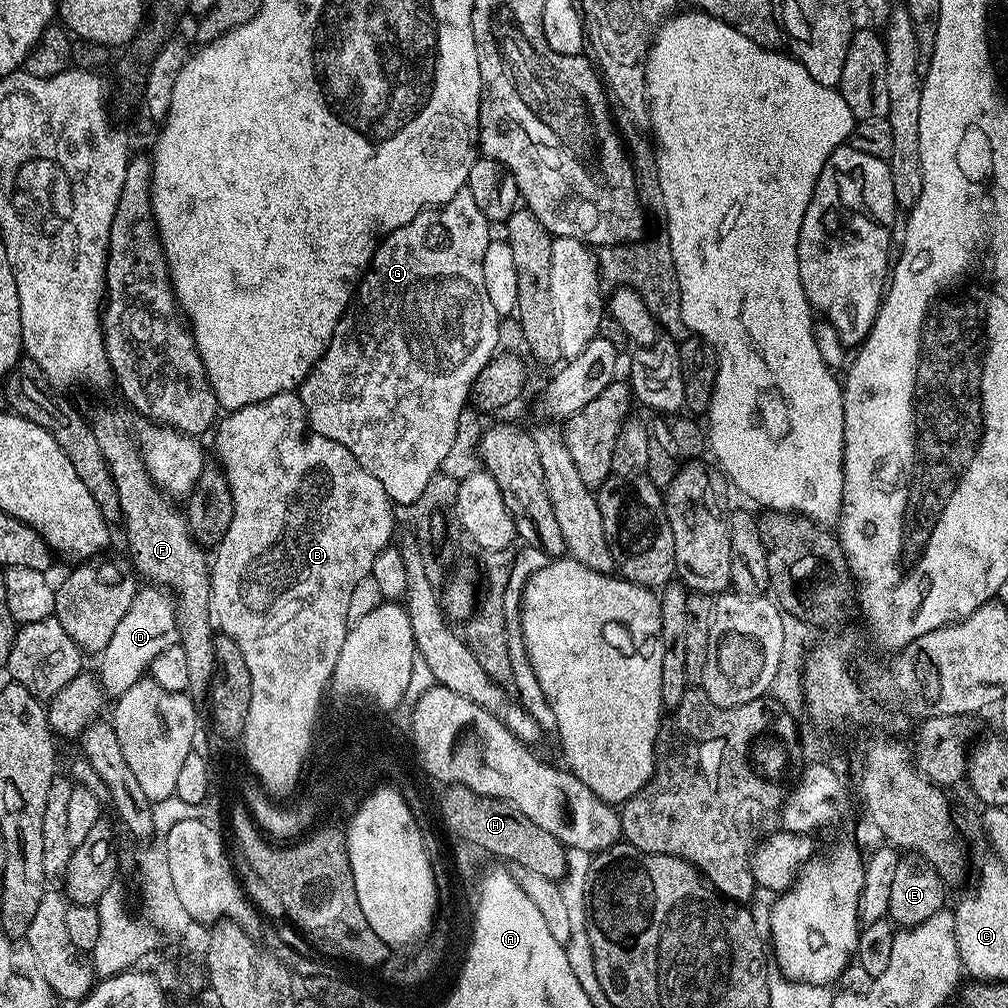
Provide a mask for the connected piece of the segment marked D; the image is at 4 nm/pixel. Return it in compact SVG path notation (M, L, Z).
M141 587L137 591L134 602L130 602L130 610L126 610L122 622L118 622L118 627L114 629L110 642L98 656L100 684L105 693L112 698L119 698L123 692L130 690L130 686L134 686L134 682L145 679L154 658L158 658L162 650L178 643L173 597L163 587L147 587Z

